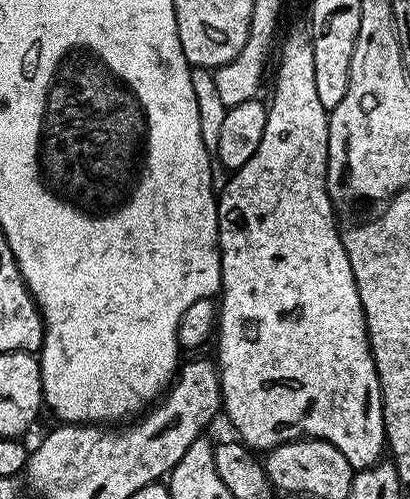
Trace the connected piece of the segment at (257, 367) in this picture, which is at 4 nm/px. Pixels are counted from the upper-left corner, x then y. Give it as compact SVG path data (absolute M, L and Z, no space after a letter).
M307 27L296 28L284 40L284 45L279 45L278 54L280 50L280 62L276 70L276 89L272 92L272 100L268 104L268 117L266 118L266 130L262 134L262 142L258 142L258 150L254 150L254 154L250 157L250 162L246 162L246 166L235 169L231 173L232 176L228 180L228 185L218 192L218 199L216 201L216 209L218 210L218 234L220 235L220 291L218 293L218 338L220 334L220 341L216 344L216 356L214 355L215 363L218 365L220 373L220 398L222 401L223 415L228 415L228 420L232 423L232 428L235 435L238 437L240 443L246 445L247 448L255 450L260 454L267 454L273 448L288 444L291 440L325 440L333 444L338 450L342 450L342 454L346 454L346 462L350 462L353 470L362 468L369 468L375 464L381 463L382 457L386 452L386 441L384 439L384 403L380 397L380 383L378 382L378 374L376 373L376 363L372 357L372 347L368 341L368 327L366 326L366 318L363 314L362 302L359 300L358 286L355 284L354 271L350 266L350 258L347 257L347 252L344 249L344 244L341 240L341 229L336 229L336 212L334 201L330 198L328 193L328 118L330 115L329 109L322 106L322 101L318 99L318 89L314 83L314 46L312 45L312 33Z

